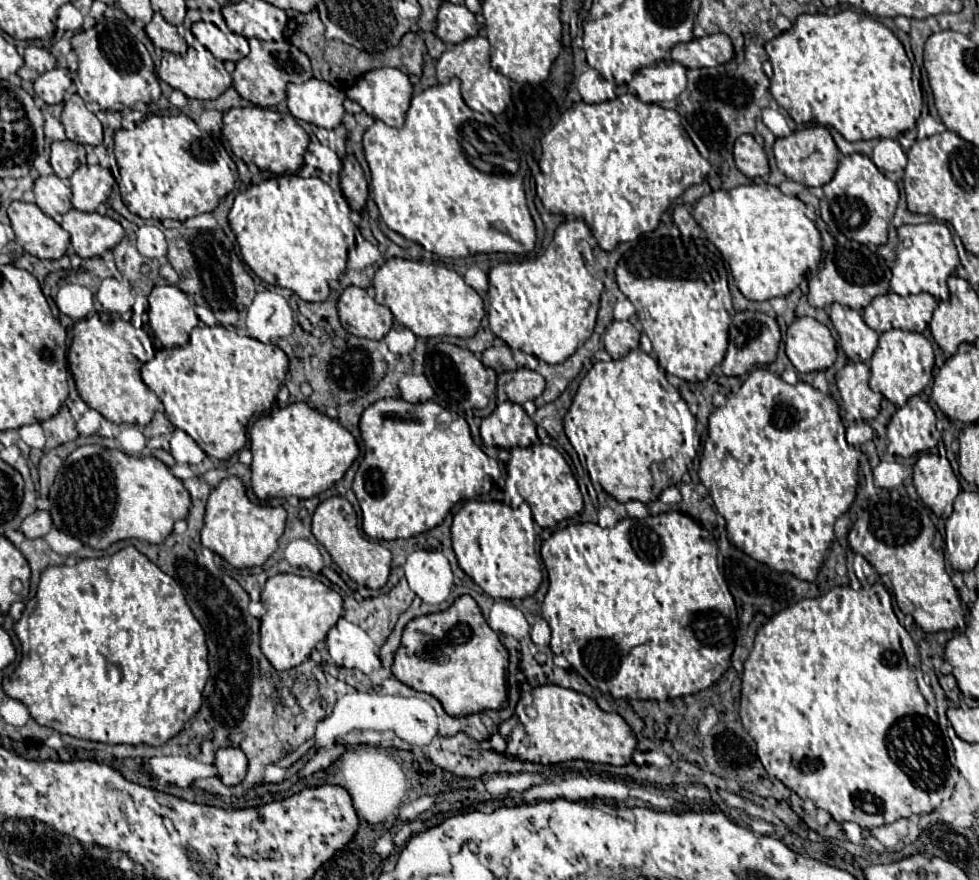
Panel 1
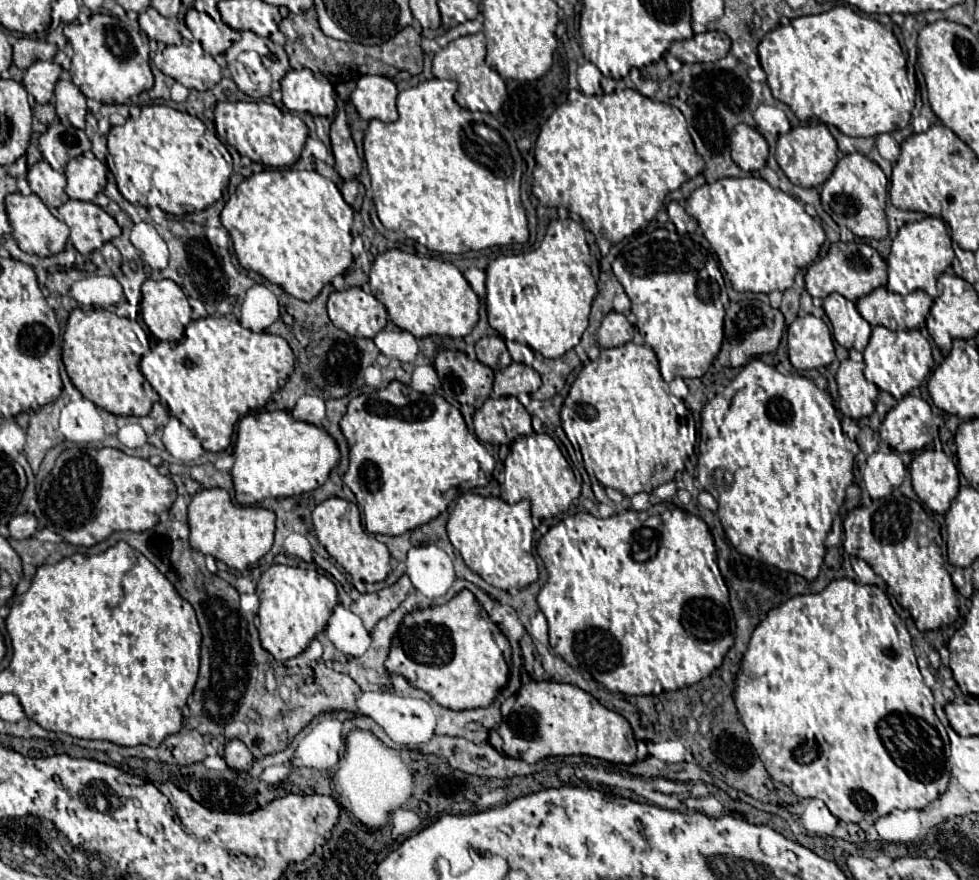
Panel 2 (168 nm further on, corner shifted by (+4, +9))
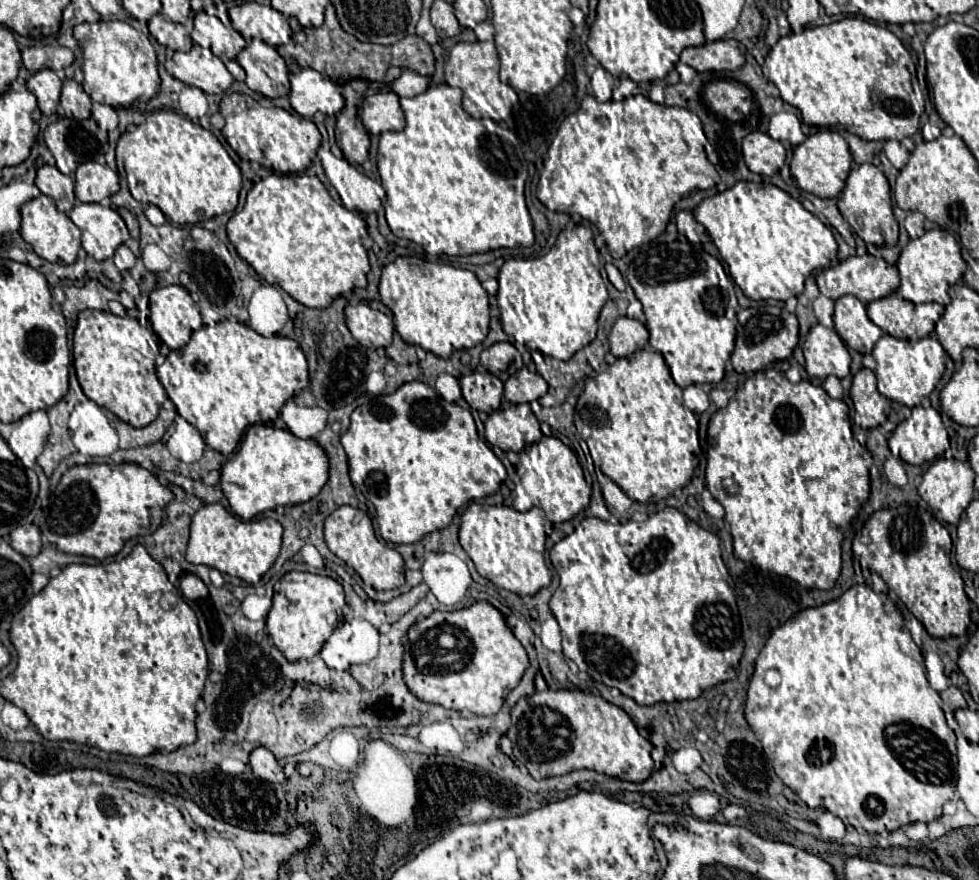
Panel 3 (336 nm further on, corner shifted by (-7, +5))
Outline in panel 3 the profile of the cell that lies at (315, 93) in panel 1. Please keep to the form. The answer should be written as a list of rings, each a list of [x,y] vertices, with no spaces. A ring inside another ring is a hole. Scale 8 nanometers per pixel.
[[[306,68],[292,74],[290,86],[290,104],[300,116],[312,118],[316,112],[336,116],[344,108],[340,86],[316,70]]]

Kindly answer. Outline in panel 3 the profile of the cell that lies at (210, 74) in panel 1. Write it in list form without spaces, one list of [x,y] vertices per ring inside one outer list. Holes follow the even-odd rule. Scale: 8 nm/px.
[[[192,46],[190,52],[174,52],[164,64],[168,74],[206,94],[224,94],[234,82],[228,68],[208,48]]]

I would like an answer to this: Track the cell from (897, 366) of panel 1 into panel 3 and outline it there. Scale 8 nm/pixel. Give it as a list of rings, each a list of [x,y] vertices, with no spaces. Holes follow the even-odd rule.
[[[884,334],[876,342],[872,356],[878,362],[878,366],[876,366],[878,392],[882,396],[886,396],[888,400],[900,402],[908,408],[918,406],[922,402],[922,398],[926,398],[934,390],[934,386],[938,384],[938,380],[944,374],[946,352],[940,346],[940,342],[932,340],[932,338],[922,338],[918,342],[910,342],[910,340],[900,340],[890,334]]]

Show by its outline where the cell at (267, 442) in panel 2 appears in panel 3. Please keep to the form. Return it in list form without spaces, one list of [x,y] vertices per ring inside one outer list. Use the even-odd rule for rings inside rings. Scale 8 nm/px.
[[[272,424],[248,426],[238,454],[222,466],[222,482],[232,512],[242,520],[250,520],[260,512],[276,506],[302,504],[314,498],[324,482],[328,482],[328,458],[316,446],[316,440],[296,438],[290,430],[274,428]]]

